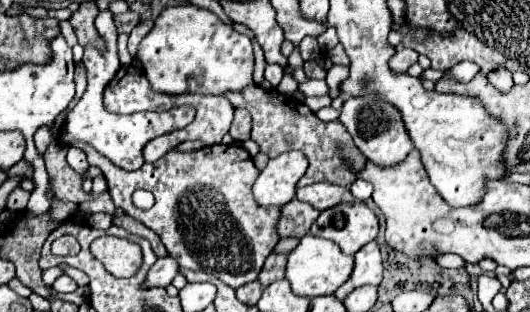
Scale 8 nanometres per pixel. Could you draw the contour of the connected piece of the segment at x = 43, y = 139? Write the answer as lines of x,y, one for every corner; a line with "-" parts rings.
40,128
36,134
34,134
34,144
36,144
36,150
40,152
40,154
44,154
44,150
48,148
48,144
52,142
54,138
52,138
52,132
48,130
48,128

